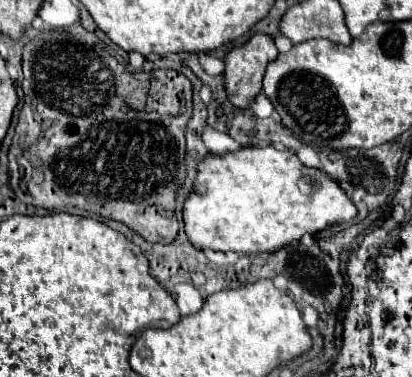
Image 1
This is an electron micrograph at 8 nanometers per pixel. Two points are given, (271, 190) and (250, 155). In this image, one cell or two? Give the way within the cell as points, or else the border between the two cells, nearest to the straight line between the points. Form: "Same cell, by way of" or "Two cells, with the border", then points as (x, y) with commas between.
Same cell, by way of (275, 184)

